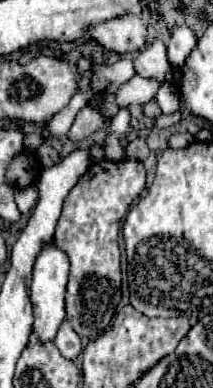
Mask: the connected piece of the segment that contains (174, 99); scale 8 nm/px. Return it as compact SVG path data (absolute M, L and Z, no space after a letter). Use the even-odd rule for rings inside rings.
M164 82L156 93L156 99L158 99L158 105L162 109L164 115L170 115L174 111L180 109L180 96L178 88L172 83Z

